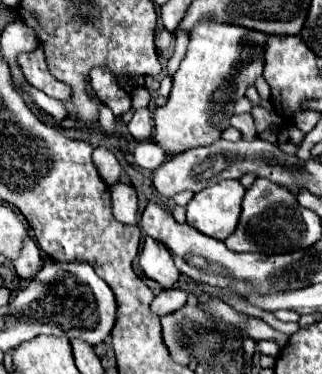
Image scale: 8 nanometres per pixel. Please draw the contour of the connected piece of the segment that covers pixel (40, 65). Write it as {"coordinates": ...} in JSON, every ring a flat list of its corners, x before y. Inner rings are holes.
{"coordinates":[[39,45,33,53,23,53,23,55,19,57,19,65,21,65,21,69,25,71,27,81,29,81,35,89,41,89,43,93,47,93,49,97,59,99,59,101,69,99,71,89,69,89,65,83,57,81,57,79,49,73,41,45]]}

